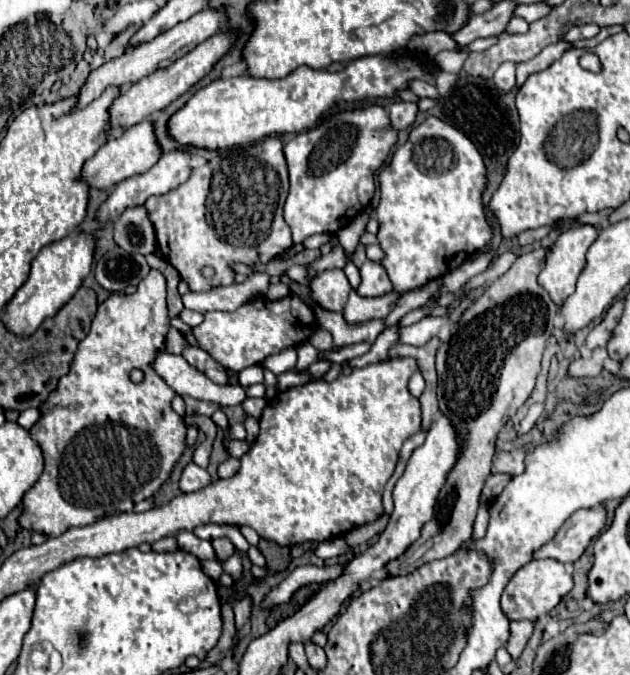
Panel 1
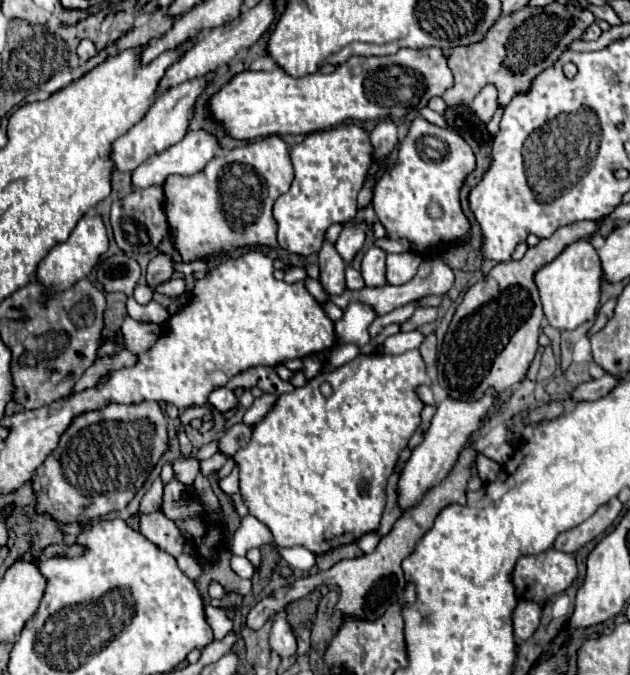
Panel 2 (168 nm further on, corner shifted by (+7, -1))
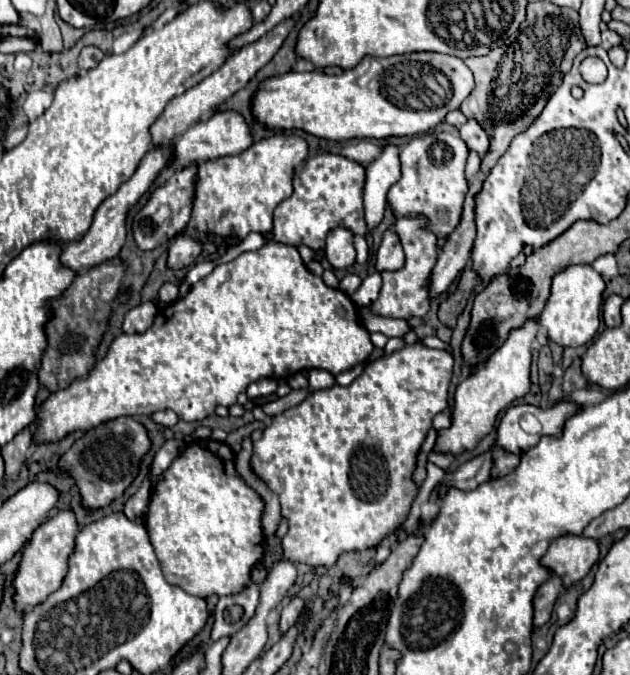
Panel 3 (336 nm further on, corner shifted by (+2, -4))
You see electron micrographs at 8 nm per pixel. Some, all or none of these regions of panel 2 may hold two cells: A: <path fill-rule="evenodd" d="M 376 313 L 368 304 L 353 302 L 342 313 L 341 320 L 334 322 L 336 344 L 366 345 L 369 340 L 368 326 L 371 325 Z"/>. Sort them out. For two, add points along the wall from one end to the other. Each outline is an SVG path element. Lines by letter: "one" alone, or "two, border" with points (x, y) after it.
A: one

